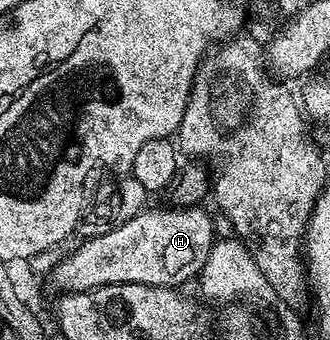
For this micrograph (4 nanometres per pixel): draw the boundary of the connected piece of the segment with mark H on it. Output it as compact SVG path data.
M147 207L140 215L128 219L120 227L104 235L87 237L71 248L67 257L54 267L52 279L62 293L83 293L89 289L99 289L105 285L151 285L152 287L182 287L185 281L193 282L208 259L216 240L214 218L202 207L169 207L153 209Z

